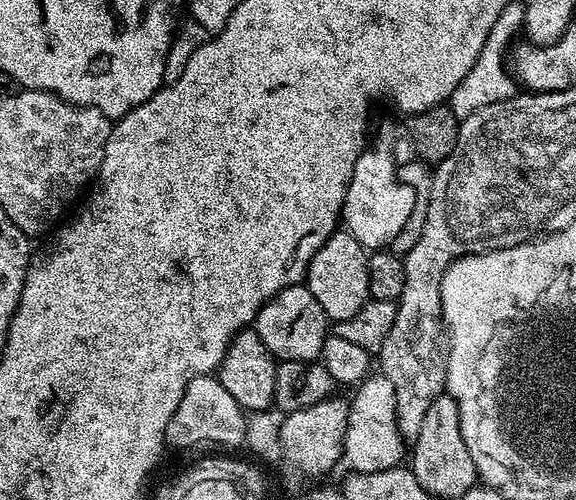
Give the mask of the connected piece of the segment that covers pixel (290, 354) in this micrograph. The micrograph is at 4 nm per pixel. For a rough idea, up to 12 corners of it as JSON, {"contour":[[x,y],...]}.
{"contour":[[306,284],[285,288],[255,317],[265,348],[314,362],[329,319]]}

